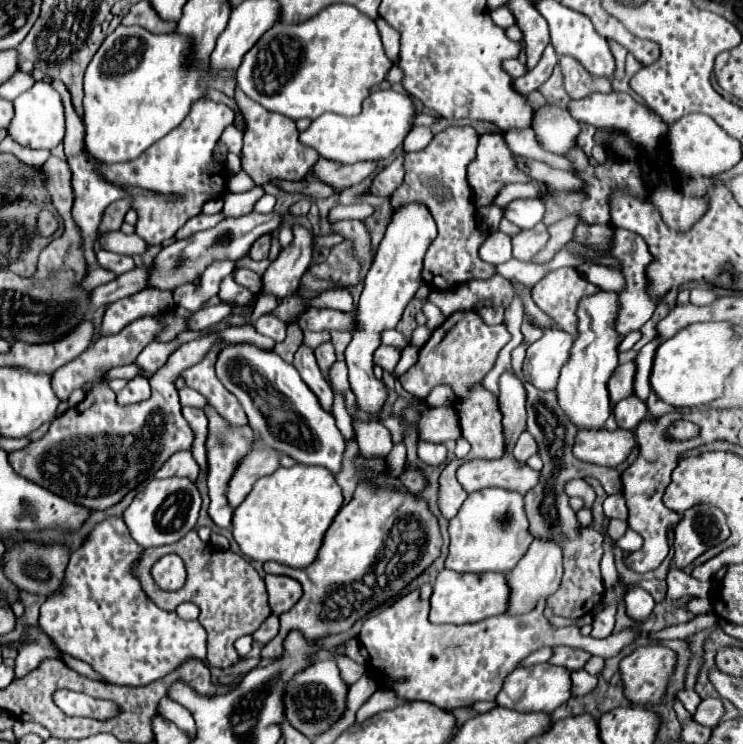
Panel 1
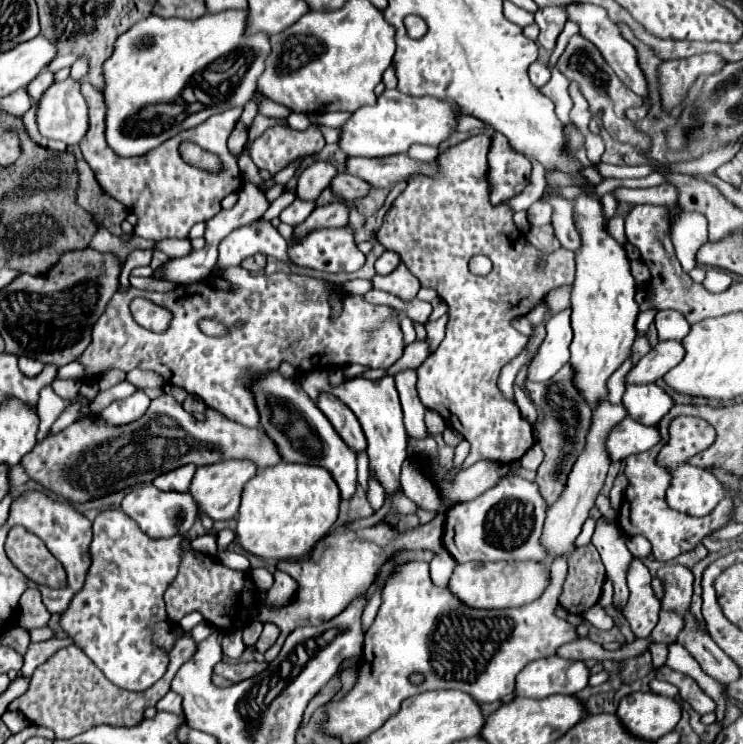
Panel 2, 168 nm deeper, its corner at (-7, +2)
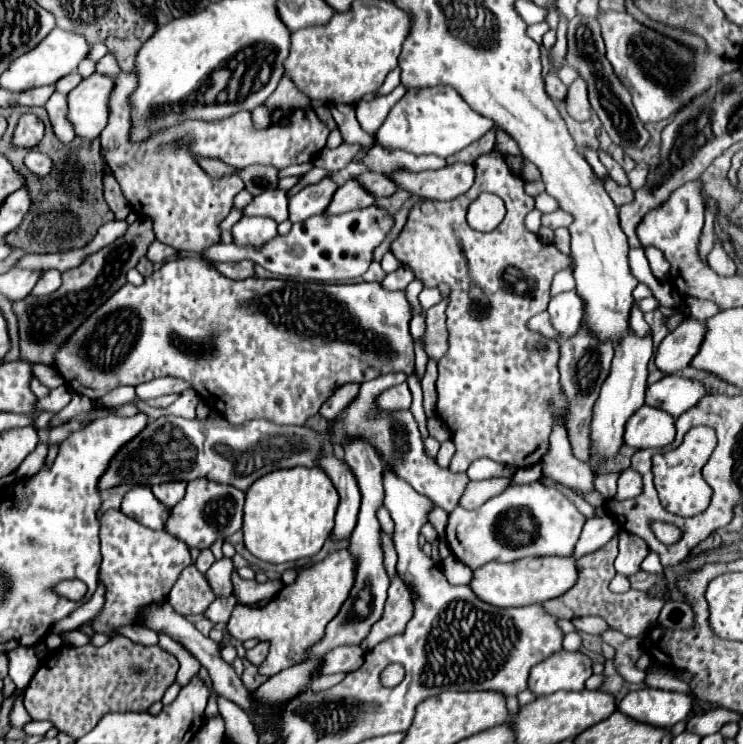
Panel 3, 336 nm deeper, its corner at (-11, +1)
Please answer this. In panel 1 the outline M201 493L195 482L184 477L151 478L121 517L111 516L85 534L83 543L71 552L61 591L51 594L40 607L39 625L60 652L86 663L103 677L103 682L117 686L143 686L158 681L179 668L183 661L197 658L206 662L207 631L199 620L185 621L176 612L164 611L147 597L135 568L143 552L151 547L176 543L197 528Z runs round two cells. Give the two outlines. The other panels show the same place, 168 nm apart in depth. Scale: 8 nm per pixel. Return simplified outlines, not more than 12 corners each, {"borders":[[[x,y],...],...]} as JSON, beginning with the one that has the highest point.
{"borders":[[[151,478],[121,517],[143,549],[197,528],[195,482]],[[123,517],[71,552],[40,607],[58,650],[111,685],[207,660],[199,620],[135,574]]]}

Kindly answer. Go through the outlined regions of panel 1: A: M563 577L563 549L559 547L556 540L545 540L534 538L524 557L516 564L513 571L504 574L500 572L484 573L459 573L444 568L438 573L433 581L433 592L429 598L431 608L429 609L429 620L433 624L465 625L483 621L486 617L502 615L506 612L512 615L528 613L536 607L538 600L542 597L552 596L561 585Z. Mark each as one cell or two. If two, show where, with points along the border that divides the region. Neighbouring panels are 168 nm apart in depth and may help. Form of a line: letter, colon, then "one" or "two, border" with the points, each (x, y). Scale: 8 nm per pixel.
A: two, border (507, 574), (506, 580), (510, 590), (507, 611)

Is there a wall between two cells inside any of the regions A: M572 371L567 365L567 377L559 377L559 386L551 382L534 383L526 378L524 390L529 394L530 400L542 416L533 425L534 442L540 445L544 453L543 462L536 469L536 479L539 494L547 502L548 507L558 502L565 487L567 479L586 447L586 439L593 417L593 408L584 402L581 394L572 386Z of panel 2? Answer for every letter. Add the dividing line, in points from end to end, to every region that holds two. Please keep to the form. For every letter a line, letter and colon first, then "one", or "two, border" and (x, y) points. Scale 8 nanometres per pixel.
A: one

